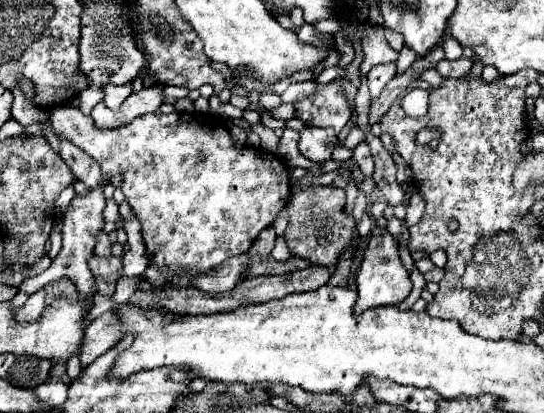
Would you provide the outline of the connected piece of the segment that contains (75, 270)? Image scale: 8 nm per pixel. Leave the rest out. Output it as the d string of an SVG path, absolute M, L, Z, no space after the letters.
M102 188L88 190L84 196L74 196L70 206L62 214L62 244L64 244L64 248L60 250L60 254L54 258L52 266L46 272L42 272L36 278L24 280L20 290L28 292L28 294L34 294L38 290L38 284L50 284L52 278L68 276L78 286L80 294L94 294L94 286L92 286L94 284L94 276L92 276L92 272L88 268L88 258L94 254L96 234L104 226L104 220L102 220L104 206L106 206L106 198L104 198Z

